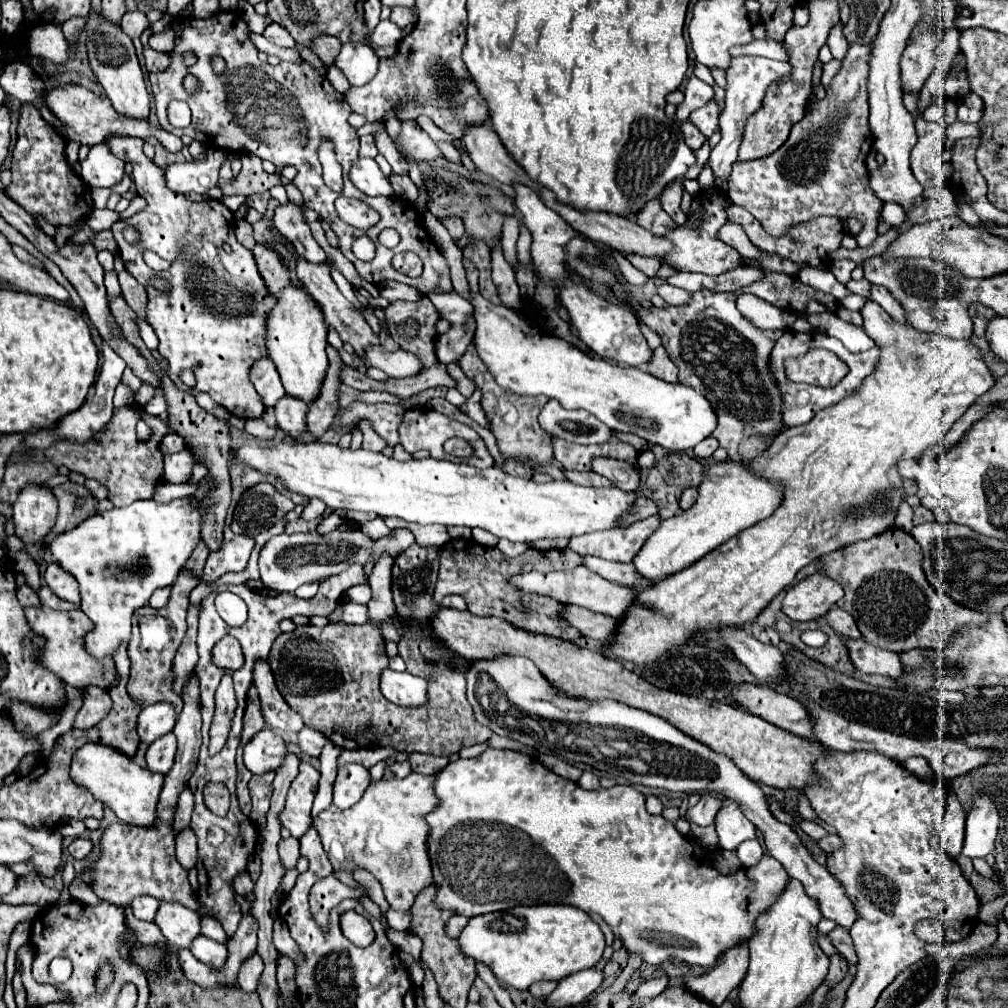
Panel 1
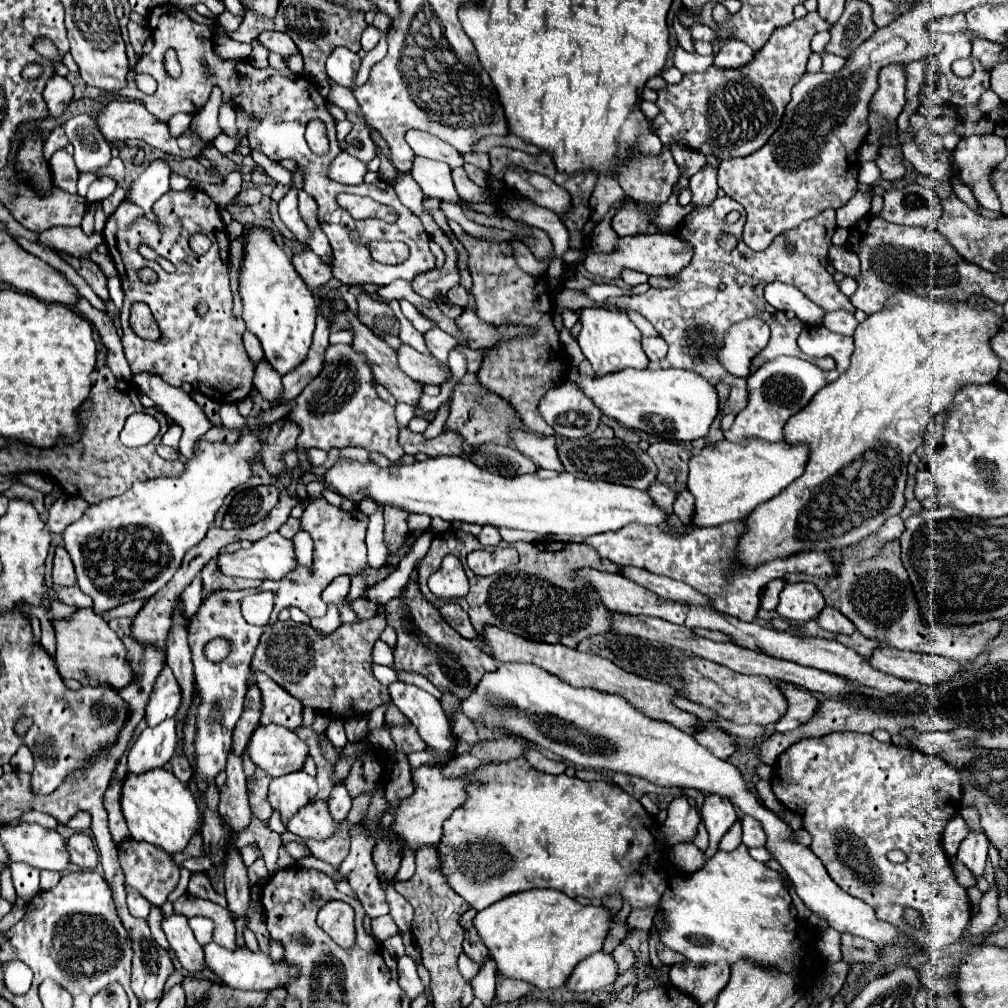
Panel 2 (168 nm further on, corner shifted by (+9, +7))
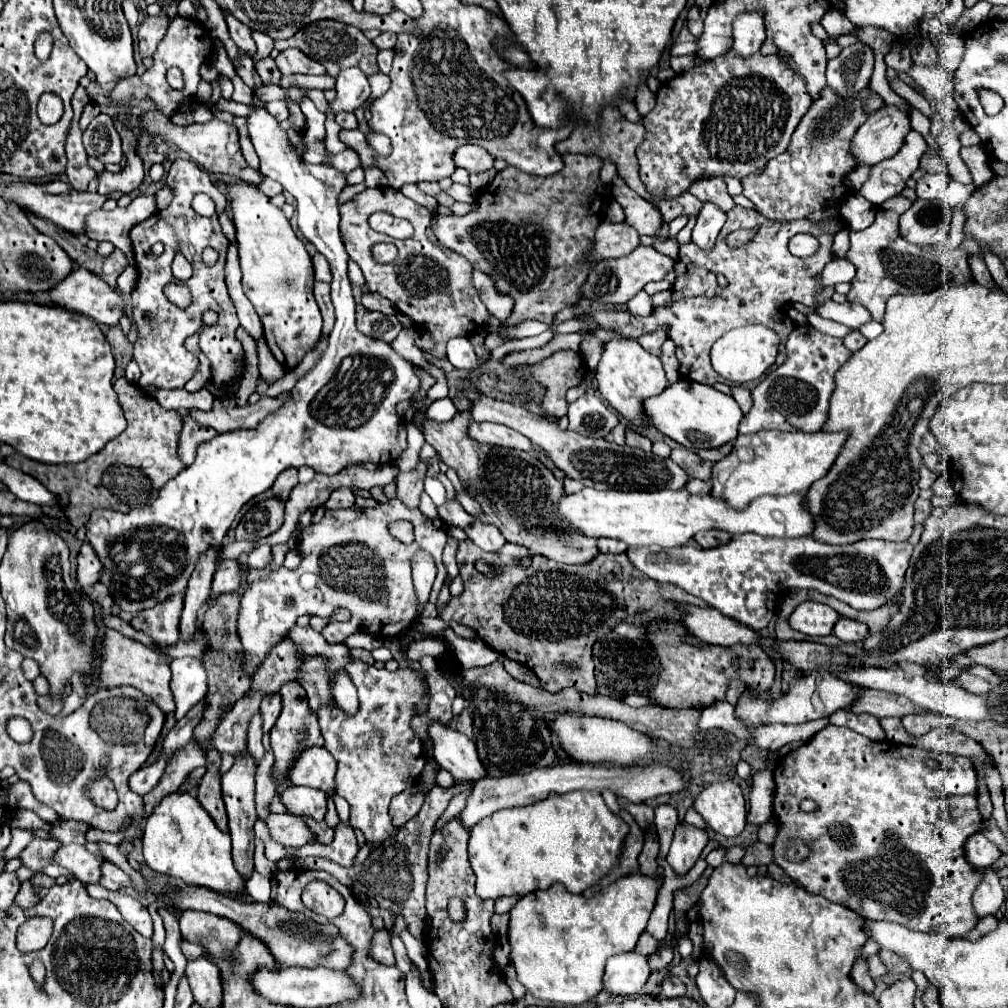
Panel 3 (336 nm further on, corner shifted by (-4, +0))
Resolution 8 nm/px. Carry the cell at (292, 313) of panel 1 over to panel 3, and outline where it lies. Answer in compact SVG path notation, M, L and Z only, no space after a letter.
M241 181L229 185L229 195L231 195L231 217L237 227L237 249L239 249L239 259L241 259L241 271L243 271L243 291L247 299L253 303L263 329L265 329L265 341L275 355L275 359L285 367L285 369L295 369L301 359L305 357L307 351L311 351L317 341L321 339L321 329L323 329L323 319L321 311L315 303L313 297L313 265L311 257L305 249L305 245L297 239L295 231L291 229L285 213L277 209L275 205L269 203L269 197L265 197L257 187Z

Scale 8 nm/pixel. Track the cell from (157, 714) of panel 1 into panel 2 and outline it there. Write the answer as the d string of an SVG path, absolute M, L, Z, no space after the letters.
M166 664L154 684L154 690L150 694L150 704L146 708L146 720L148 726L158 726L166 718L174 718L178 714L178 708L182 704L182 690L180 684Z

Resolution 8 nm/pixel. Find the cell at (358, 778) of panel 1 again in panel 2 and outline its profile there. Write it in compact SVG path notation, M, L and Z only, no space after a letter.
M336 784L332 788L332 792L330 792L330 798L328 798L328 810L330 810L332 818L336 822L344 820L348 816L348 812L350 812L350 806L352 806L352 800L350 800L344 784Z

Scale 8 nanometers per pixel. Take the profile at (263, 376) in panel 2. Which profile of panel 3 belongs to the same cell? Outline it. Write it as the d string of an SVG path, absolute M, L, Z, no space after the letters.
M265 339L257 341L257 351L259 351L259 371L261 371L261 379L269 385L273 385L275 381L279 381L285 375L283 365L271 355Z

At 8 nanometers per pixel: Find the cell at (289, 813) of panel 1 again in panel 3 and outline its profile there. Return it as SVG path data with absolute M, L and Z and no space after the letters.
M283 787L279 793L281 803L287 807L289 813L305 815L315 821L323 821L327 811L327 795L319 789L311 787Z

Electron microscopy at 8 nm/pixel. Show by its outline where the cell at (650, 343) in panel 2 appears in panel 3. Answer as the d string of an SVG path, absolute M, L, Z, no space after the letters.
M661 329L661 331L655 331L655 333L647 333L647 335L643 335L643 337L639 337L639 343L641 343L641 347L643 349L647 349L649 353L653 353L653 355L659 355L661 357L661 345L665 343L665 339L667 339L667 331L665 329Z

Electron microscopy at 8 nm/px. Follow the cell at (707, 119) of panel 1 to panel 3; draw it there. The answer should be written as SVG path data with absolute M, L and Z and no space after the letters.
M731 49L719 59L681 73L661 85L657 91L657 105L643 121L647 127L647 137L637 149L641 179L651 193L661 197L675 197L687 191L689 185L701 177L731 175L743 179L745 175L765 167L769 159L787 149L789 139L809 105L811 95L807 95L803 77L795 75L795 71L787 67L785 59L779 59L779 55L765 57L761 53L743 59Z

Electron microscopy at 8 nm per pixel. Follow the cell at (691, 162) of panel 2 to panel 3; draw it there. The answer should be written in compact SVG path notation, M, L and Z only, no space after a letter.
M707 177L707 179L697 179L691 183L689 191L701 199L701 201L715 201L723 211L729 211L735 203L731 195L727 193L727 187L721 177Z

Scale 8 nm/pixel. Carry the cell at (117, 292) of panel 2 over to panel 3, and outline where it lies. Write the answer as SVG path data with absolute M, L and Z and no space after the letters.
M127 267L127 269L119 275L119 279L117 279L117 289L119 289L123 295L127 295L127 293L135 287L135 281L137 281L137 271L131 269L131 267Z

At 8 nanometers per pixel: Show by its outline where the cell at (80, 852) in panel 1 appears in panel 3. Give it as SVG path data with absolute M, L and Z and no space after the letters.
M105 861L103 863L103 879L99 881L105 889L111 889L111 891L117 891L121 887L131 887L131 879L129 875L125 875L117 865Z

